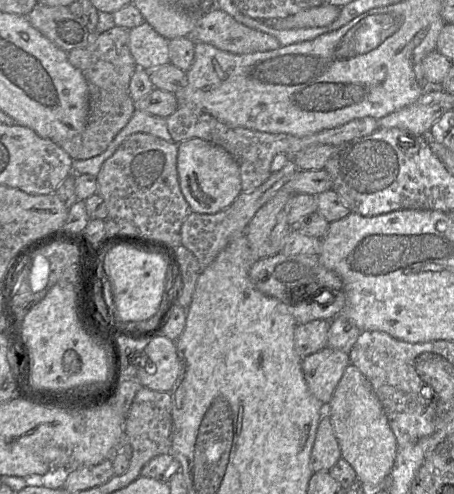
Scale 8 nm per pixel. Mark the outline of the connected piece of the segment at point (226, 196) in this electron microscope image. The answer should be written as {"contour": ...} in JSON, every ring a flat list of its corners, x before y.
{"contour":[[200,138,178,143,177,173,191,212,215,214,229,207,242,192,239,166,222,147]]}

